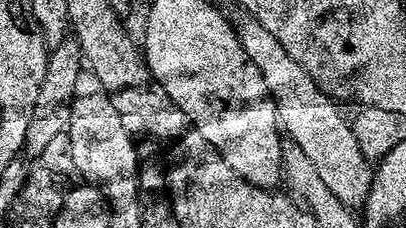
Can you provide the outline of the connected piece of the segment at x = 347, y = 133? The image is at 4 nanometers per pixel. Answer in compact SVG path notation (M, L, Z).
M243 16L242 22L237 22L238 38L252 63L260 71L264 83L268 87L274 107L278 111L278 119L285 136L295 141L308 159L312 159L312 167L320 174L320 179L328 186L328 191L340 199L351 210L357 210L370 194L370 184L374 178L371 162L360 151L356 143L351 122L338 114L335 98L330 97L300 67L300 63L272 35L272 31L264 31L264 27L252 16Z

